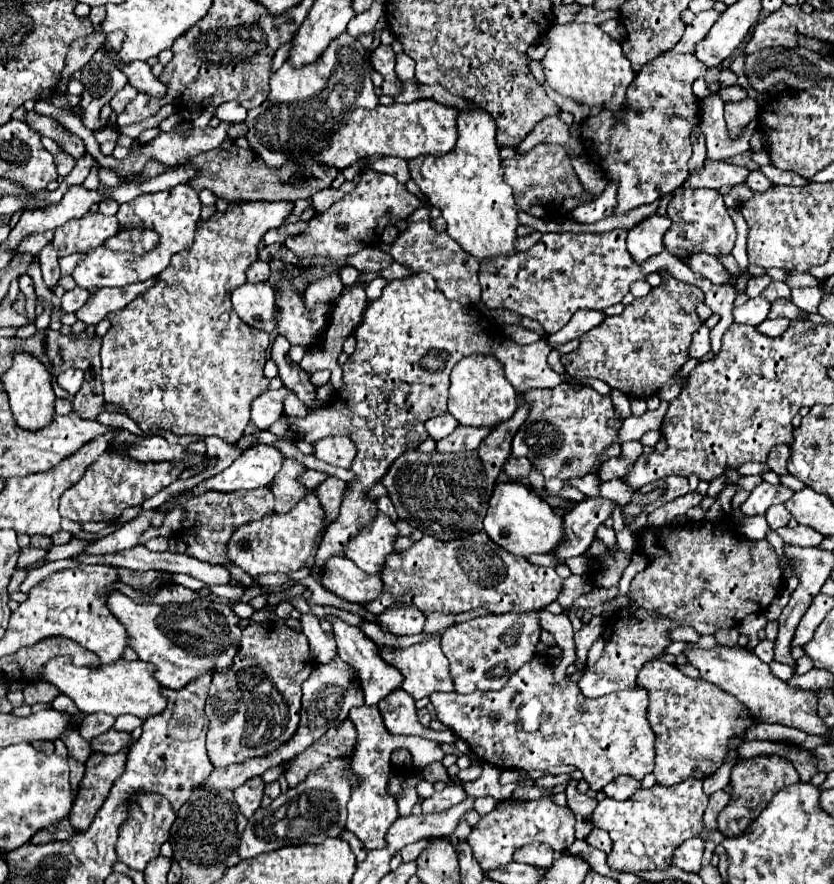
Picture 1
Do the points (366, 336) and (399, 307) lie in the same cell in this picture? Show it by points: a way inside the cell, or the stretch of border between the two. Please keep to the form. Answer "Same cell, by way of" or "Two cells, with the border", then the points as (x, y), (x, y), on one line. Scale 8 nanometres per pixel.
Same cell, by way of (377, 337)

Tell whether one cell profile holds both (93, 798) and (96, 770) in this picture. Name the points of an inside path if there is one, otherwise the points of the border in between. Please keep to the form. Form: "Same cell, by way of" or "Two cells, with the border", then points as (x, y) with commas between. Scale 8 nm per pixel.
Same cell, by way of (95, 784)

